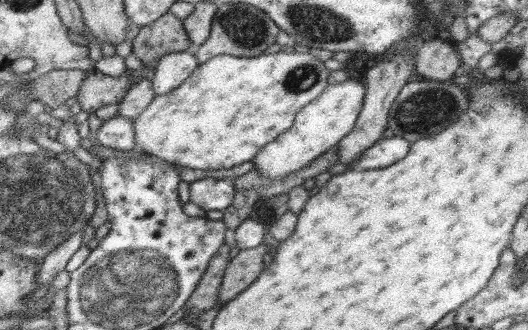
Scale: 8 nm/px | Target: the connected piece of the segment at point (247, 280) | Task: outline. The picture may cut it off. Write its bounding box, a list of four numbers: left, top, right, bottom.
[217,244,269,307]

